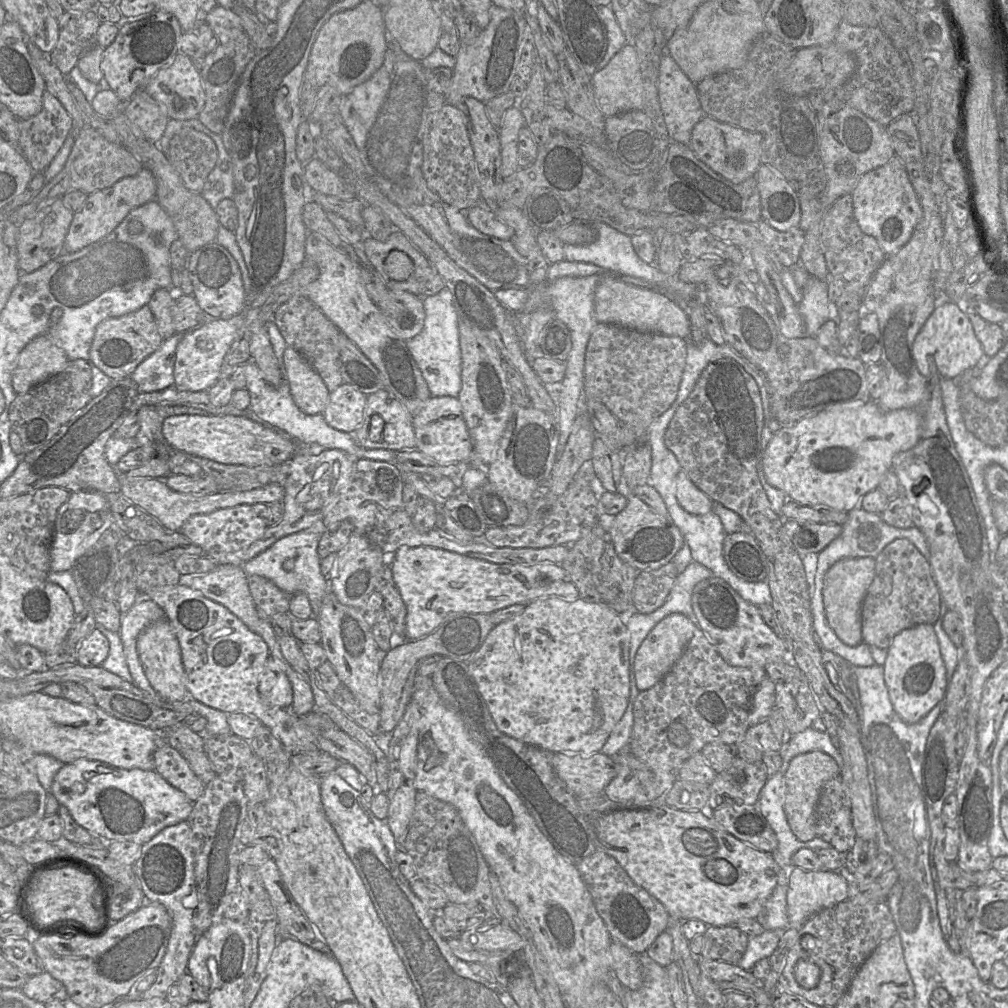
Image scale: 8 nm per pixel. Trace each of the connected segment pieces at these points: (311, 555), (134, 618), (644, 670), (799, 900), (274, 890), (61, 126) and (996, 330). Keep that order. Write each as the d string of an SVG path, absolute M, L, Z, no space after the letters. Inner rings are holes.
M309 529L282 537L268 549L243 563L243 570L248 576L259 575L269 579L278 588L290 595L296 592L305 593L313 609L312 617L317 619L322 602L329 592L329 582L321 573L320 563L322 559L317 552L320 538L321 535ZM289 559L295 561L295 566L293 570L285 571L283 563Z
M152 600L134 605L127 613L121 613L120 637L126 662L133 683L151 698L162 698L149 683L137 652L137 638L150 624L164 619L165 612Z
M680 613L668 615L655 625L641 643L634 660L635 681L640 692L653 687L670 671L697 629L695 620Z
M794 867L787 889L788 927L799 930L814 914L847 898L848 884L839 872Z
M269 858L257 872L276 912L278 940L292 937L317 951L329 953L329 947L289 893L274 860Z
M45 90L41 111L30 118L19 120L18 149L28 161L35 174L43 173L73 130L74 121L71 116L58 99L48 90Z
M957 301L958 307L968 316L975 335L981 342L987 358L995 356L1005 345L1007 338L1004 336L1001 325L991 323L979 316L967 301Z

